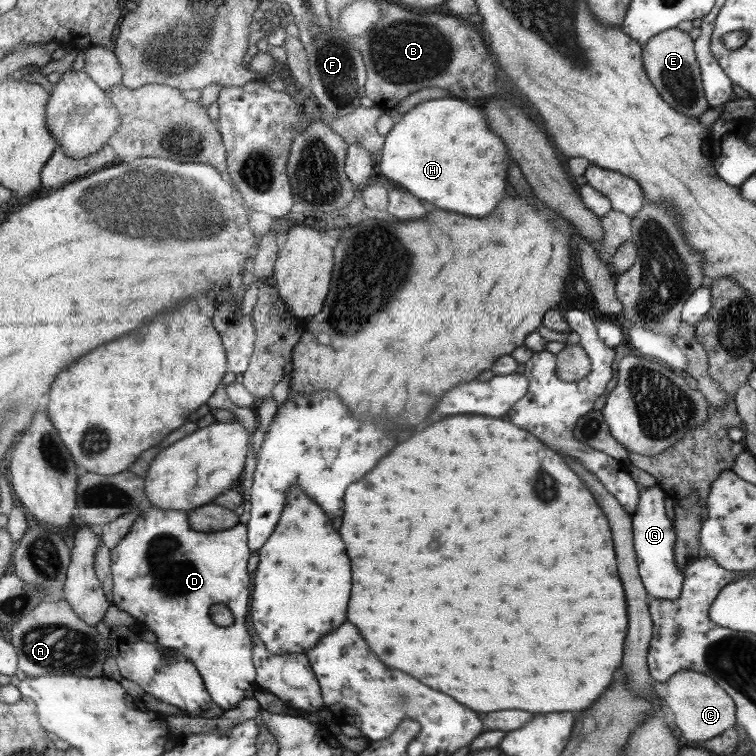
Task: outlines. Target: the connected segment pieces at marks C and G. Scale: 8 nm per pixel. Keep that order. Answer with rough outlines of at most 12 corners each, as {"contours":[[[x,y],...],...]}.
{"contours":[[[680,670],[665,703],[687,741],[736,727],[735,702],[710,675]],[[640,485],[631,515],[650,599],[676,600],[686,573],[675,559],[667,494]]]}

